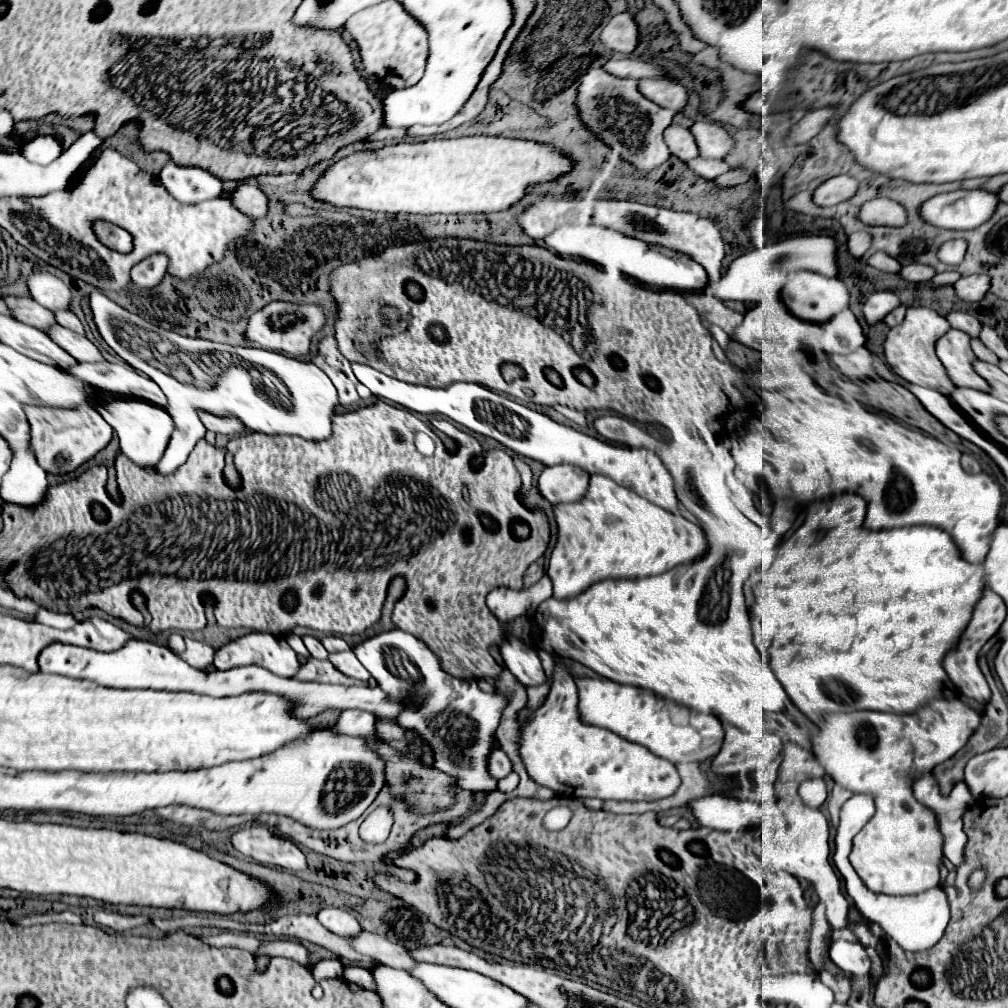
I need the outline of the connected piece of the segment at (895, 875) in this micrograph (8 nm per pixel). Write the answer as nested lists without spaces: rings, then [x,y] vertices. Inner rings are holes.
[[[940,698],[940,700],[928,702],[924,708],[908,716],[886,714],[886,712],[866,712],[866,710],[828,712],[824,716],[824,726],[820,726],[820,730],[812,734],[810,738],[812,752],[820,760],[820,764],[826,768],[826,772],[832,776],[832,780],[846,790],[864,792],[876,800],[876,814],[854,836],[854,846],[850,852],[850,864],[854,866],[854,870],[858,872],[858,876],[870,890],[880,894],[892,894],[892,896],[912,896],[912,894],[920,894],[924,890],[936,888],[940,884],[944,840],[938,828],[936,814],[912,796],[910,782],[914,780],[914,776],[932,772],[936,764],[952,758],[958,750],[962,750],[968,738],[980,726],[980,720],[982,716],[974,708],[966,706],[960,698],[956,700]],[[864,728],[868,728],[868,734],[876,740],[874,746],[860,740],[860,734]]]

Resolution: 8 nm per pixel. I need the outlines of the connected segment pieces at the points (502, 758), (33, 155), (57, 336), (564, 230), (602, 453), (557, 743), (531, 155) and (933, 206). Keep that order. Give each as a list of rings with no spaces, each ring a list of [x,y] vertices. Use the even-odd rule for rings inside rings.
[[[498,748],[490,752],[488,768],[490,768],[490,776],[494,776],[496,780],[502,780],[504,776],[508,776],[512,772],[512,764],[510,764],[508,756],[504,752],[500,752]]]
[[[39,135],[32,142],[26,142],[22,148],[22,154],[36,164],[50,164],[60,156],[60,152],[60,142],[52,135]]]
[[[62,326],[50,328],[46,332],[52,336],[52,340],[62,344],[62,348],[66,352],[70,352],[80,362],[104,362],[106,360],[102,356],[102,352],[82,334],[76,334],[72,330],[68,330],[68,328],[62,328]]]
[[[562,226],[562,228],[554,230],[550,236],[546,236],[544,242],[550,250],[554,250],[560,256],[582,258],[582,260],[588,260],[606,270],[616,268],[622,274],[638,280],[640,284],[646,284],[646,286],[658,288],[658,290],[700,292],[708,282],[706,270],[698,262],[694,262],[690,256],[662,248],[662,246],[644,244],[642,240],[634,240],[620,232],[606,230],[600,226]]]
[[[464,382],[462,426],[466,426],[472,432],[490,436],[498,440],[500,444],[504,444],[506,448],[512,448],[516,454],[528,456],[546,466],[574,464],[574,466],[584,468],[586,472],[604,474],[608,478],[614,478],[614,482],[618,482],[620,486],[626,486],[638,492],[642,498],[662,506],[664,510],[678,514],[678,496],[676,496],[674,478],[670,476],[668,468],[662,466],[662,460],[654,450],[614,446],[610,442],[602,442],[594,436],[562,426],[554,422],[552,418],[548,418],[546,414],[530,410],[506,396],[494,394],[492,390],[480,384],[472,384],[472,382]]]
[[[556,664],[550,692],[542,706],[518,712],[520,720],[520,758],[528,776],[564,798],[600,798],[600,800],[658,800],[674,794],[680,786],[676,766],[648,748],[622,740],[622,736],[588,726],[578,714],[578,686],[568,664]]]
[[[468,136],[452,140],[426,140],[386,146],[376,152],[350,154],[326,170],[312,194],[334,206],[356,206],[380,212],[410,212],[410,214],[470,214],[470,212],[500,212],[520,202],[526,190],[534,184],[552,182],[574,170],[576,162],[558,146],[536,140],[506,138],[506,136]]]
[[[956,190],[926,200],[920,208],[928,224],[948,230],[972,230],[992,218],[1000,200],[988,190]]]

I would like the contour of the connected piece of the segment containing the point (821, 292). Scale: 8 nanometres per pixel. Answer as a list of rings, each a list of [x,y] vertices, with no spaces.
[[[816,272],[790,274],[790,312],[806,322],[822,324],[846,310],[850,302],[848,290],[838,278]]]

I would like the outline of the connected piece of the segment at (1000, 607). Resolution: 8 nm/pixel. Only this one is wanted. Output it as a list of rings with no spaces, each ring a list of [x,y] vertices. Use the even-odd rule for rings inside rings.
[[[986,592],[978,600],[978,604],[974,608],[974,614],[972,614],[972,620],[970,620],[966,632],[962,634],[958,646],[948,652],[948,656],[944,660],[944,668],[946,668],[948,676],[950,676],[950,680],[958,686],[958,690],[964,696],[970,696],[970,698],[976,698],[976,700],[982,700],[982,702],[990,700],[990,686],[988,686],[984,674],[978,668],[978,652],[998,632],[1000,624],[1004,622],[1004,616],[1006,616],[1006,606],[1002,604],[1002,598],[996,596],[994,592]]]

